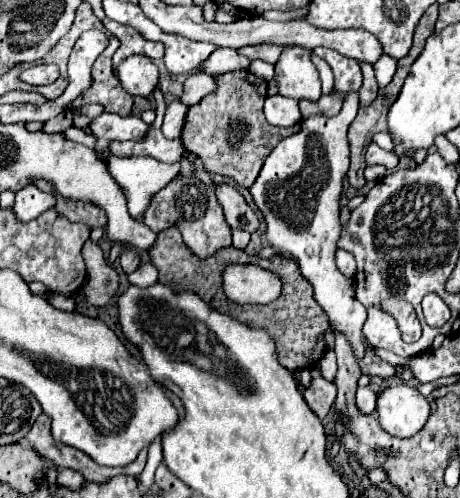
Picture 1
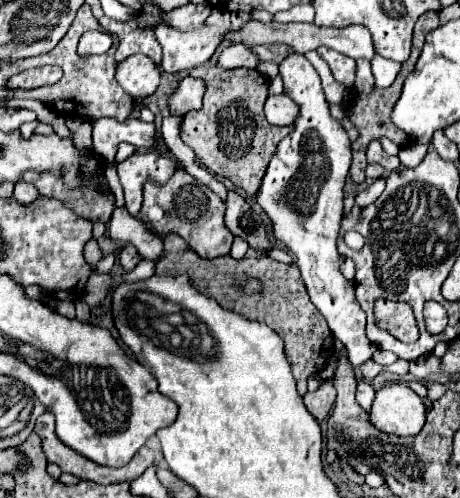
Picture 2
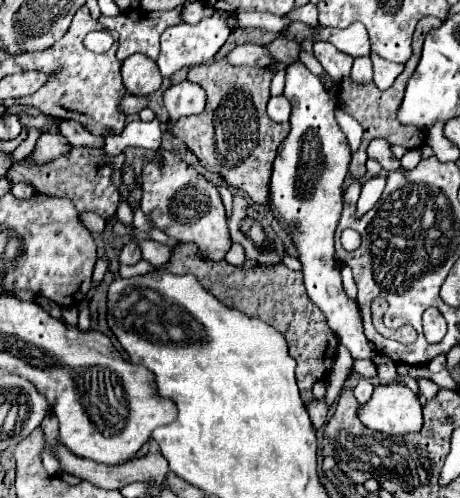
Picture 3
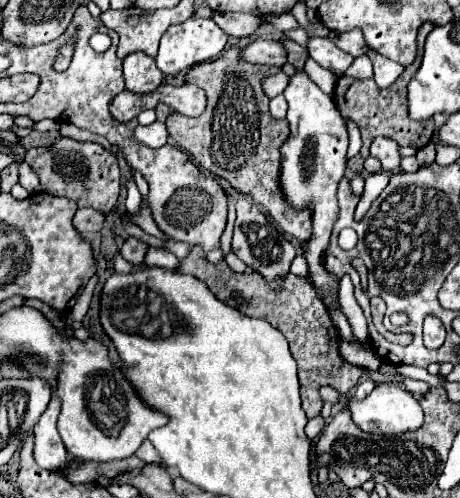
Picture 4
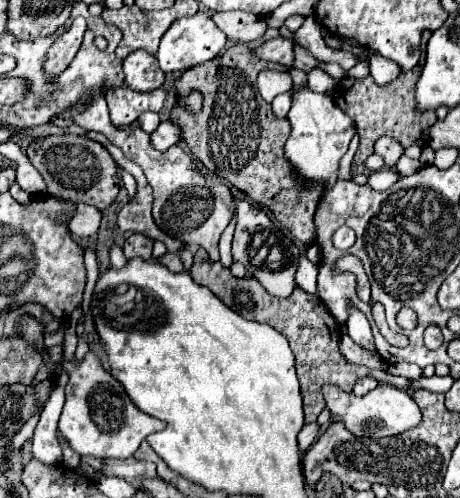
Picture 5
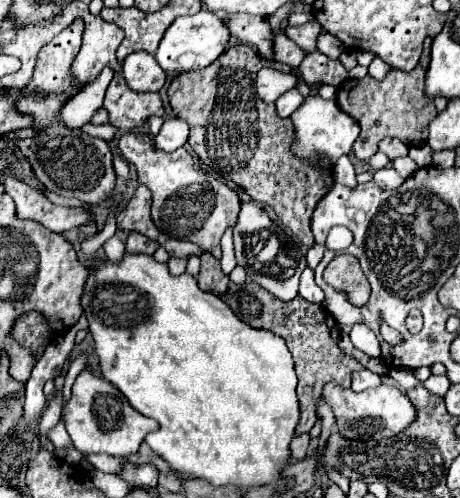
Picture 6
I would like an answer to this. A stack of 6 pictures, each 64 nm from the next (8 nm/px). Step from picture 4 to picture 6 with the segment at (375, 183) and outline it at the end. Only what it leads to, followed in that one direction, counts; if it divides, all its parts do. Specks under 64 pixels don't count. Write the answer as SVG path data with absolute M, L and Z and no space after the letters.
M382 168L382 170L376 170L376 172L372 174L372 180L374 180L380 188L384 188L384 190L398 188L398 186L404 182L404 178L402 178L394 168Z

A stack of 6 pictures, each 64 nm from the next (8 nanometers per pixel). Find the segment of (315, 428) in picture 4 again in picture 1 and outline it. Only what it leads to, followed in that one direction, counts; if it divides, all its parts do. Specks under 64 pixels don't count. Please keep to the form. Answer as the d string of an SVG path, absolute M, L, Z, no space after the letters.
M318 364L310 366L310 374L312 374L312 382L304 390L304 400L316 412L318 418L324 418L332 410L332 406L334 406L336 386L334 386L334 382L328 382L322 376Z

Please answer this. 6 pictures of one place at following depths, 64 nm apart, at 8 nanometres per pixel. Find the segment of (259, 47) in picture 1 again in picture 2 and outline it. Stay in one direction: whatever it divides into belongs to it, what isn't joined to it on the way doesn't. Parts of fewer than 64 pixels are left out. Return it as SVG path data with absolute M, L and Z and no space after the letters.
M266 44L266 46L254 46L252 52L260 60L270 60L274 64L280 64L280 60L284 60L284 56L288 56L288 52L292 52L292 48L282 46L282 44Z

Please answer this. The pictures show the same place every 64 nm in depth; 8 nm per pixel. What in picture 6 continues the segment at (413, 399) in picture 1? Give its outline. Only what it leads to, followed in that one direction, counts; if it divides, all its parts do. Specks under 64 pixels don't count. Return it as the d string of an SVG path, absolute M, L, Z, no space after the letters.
M328 382L324 386L324 400L336 416L338 432L342 436L348 436L350 440L390 438L390 436L402 432L404 428L408 428L416 420L414 404L394 384L380 384L378 388L370 388L364 392L352 392L348 388L342 388L336 382Z

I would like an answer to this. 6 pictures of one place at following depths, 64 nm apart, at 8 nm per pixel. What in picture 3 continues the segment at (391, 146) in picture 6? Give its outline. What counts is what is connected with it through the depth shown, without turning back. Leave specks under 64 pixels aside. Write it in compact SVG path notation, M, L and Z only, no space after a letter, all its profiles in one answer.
M376 138L376 140L370 142L370 146L368 146L368 158L378 160L382 164L382 168L388 170L388 172L400 168L400 160L392 156L390 144L386 140L382 140L382 138Z

